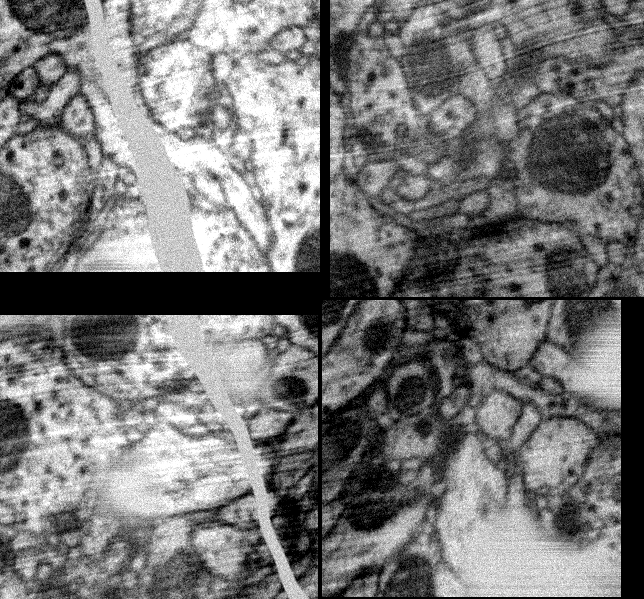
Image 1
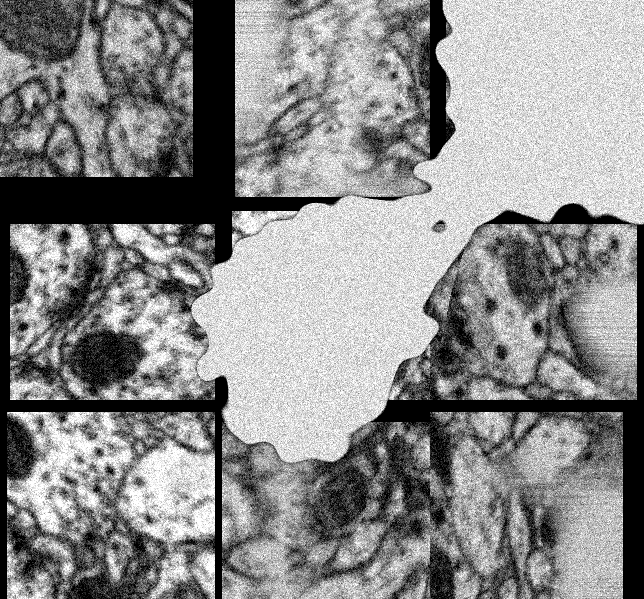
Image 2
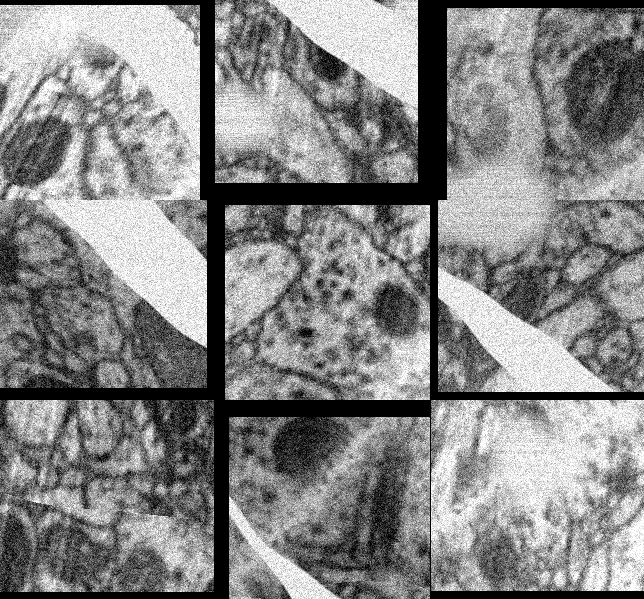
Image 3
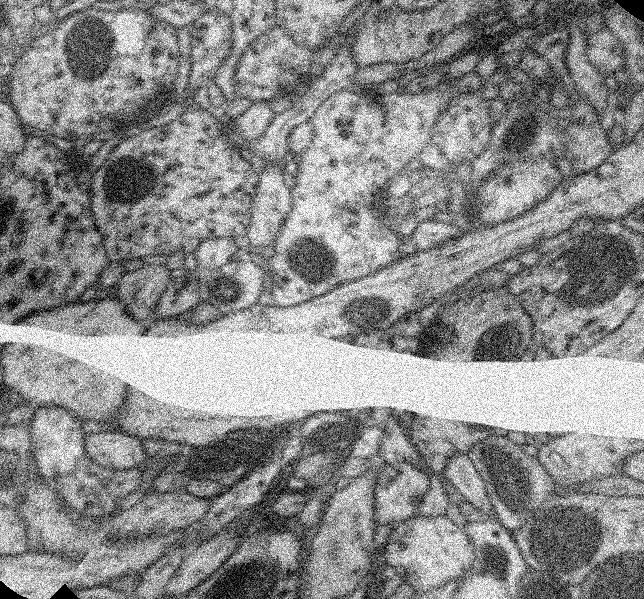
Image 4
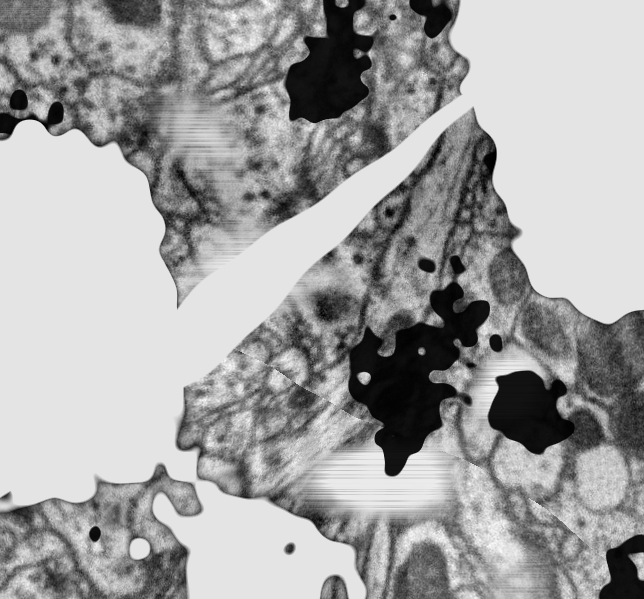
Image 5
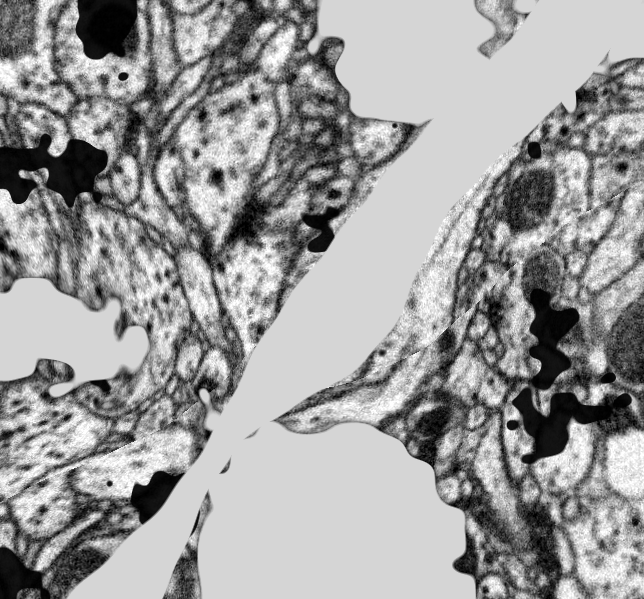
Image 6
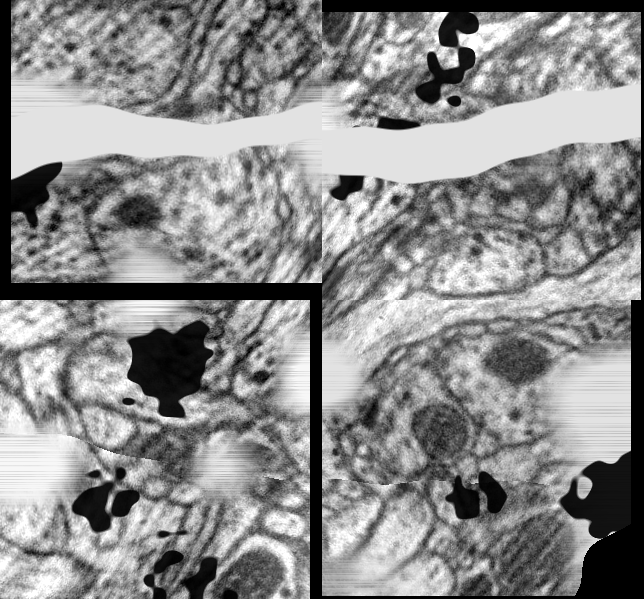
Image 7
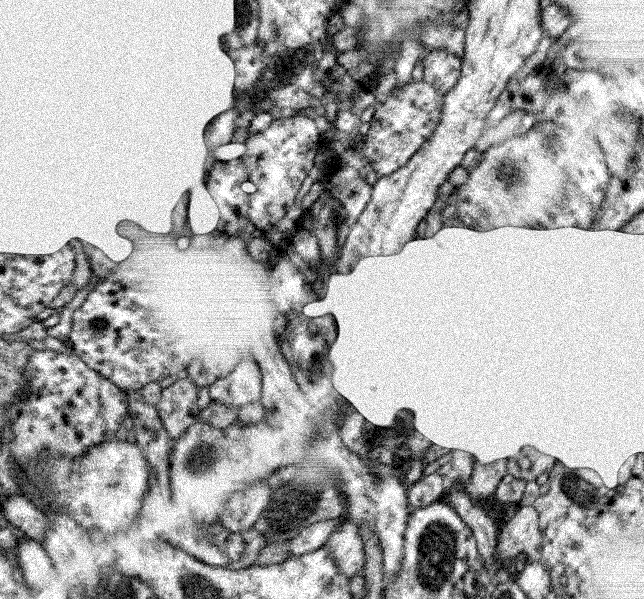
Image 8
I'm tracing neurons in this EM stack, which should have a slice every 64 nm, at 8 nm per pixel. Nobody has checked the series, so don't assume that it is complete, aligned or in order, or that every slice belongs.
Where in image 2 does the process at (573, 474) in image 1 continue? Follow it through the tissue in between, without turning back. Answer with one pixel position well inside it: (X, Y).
(547, 455)

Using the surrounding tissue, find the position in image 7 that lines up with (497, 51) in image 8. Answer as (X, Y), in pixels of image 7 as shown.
(614, 289)

